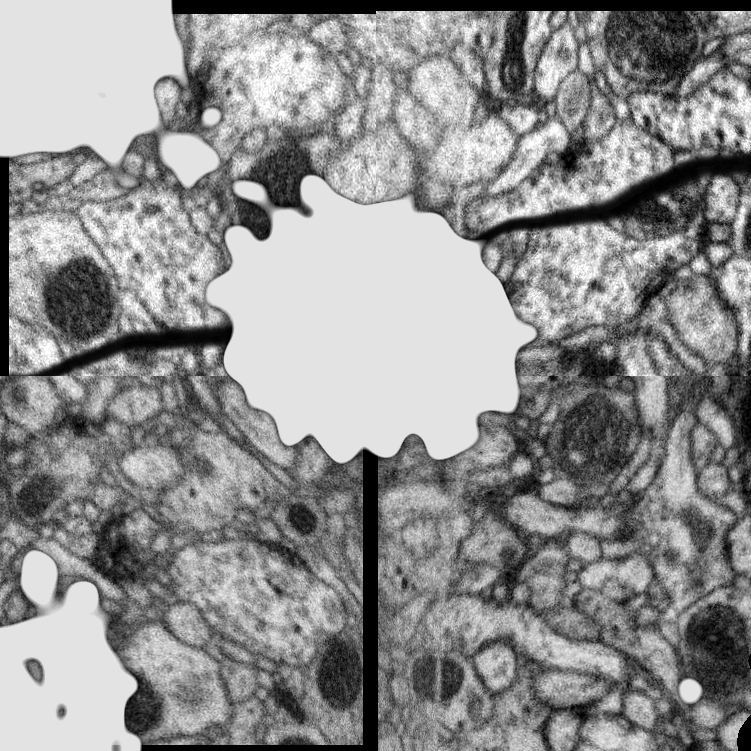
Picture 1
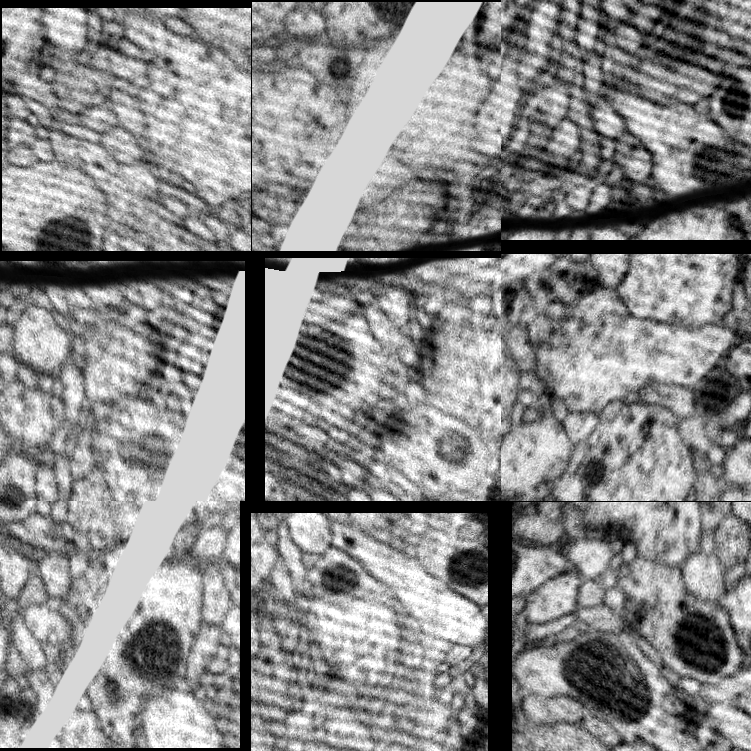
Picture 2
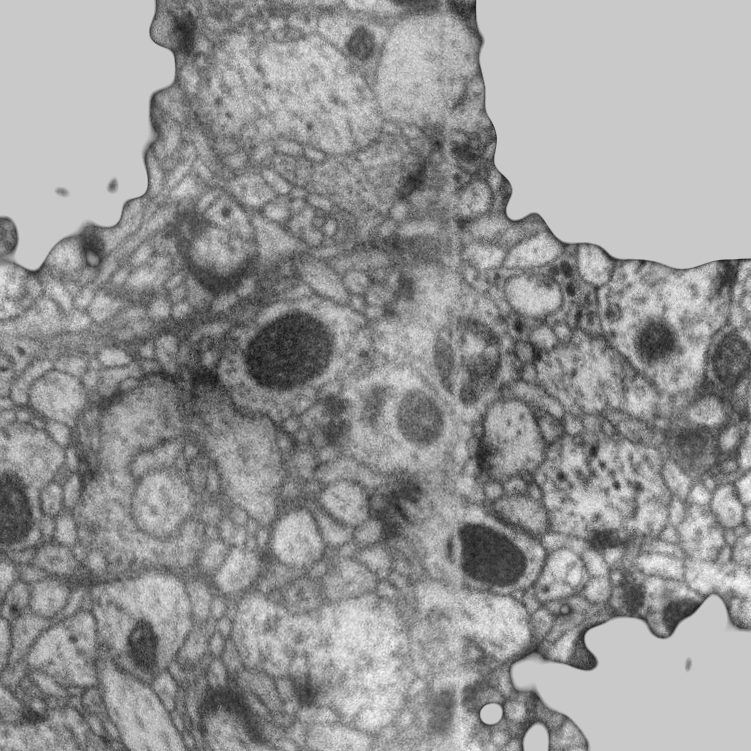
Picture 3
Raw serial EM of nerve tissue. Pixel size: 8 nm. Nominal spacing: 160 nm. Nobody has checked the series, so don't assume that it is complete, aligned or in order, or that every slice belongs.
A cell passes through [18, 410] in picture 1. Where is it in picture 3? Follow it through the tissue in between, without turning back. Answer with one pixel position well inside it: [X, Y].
[56, 396]

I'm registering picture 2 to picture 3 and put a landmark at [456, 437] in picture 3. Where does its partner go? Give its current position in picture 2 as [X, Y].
[485, 466]

